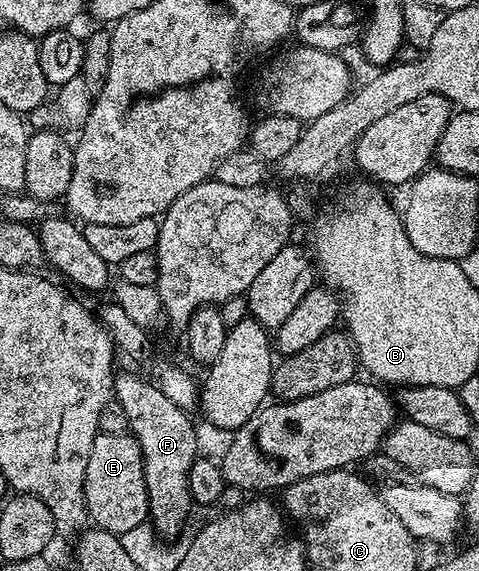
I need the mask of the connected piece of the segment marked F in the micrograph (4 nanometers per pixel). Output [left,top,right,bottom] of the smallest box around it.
[113,372,199,538]

